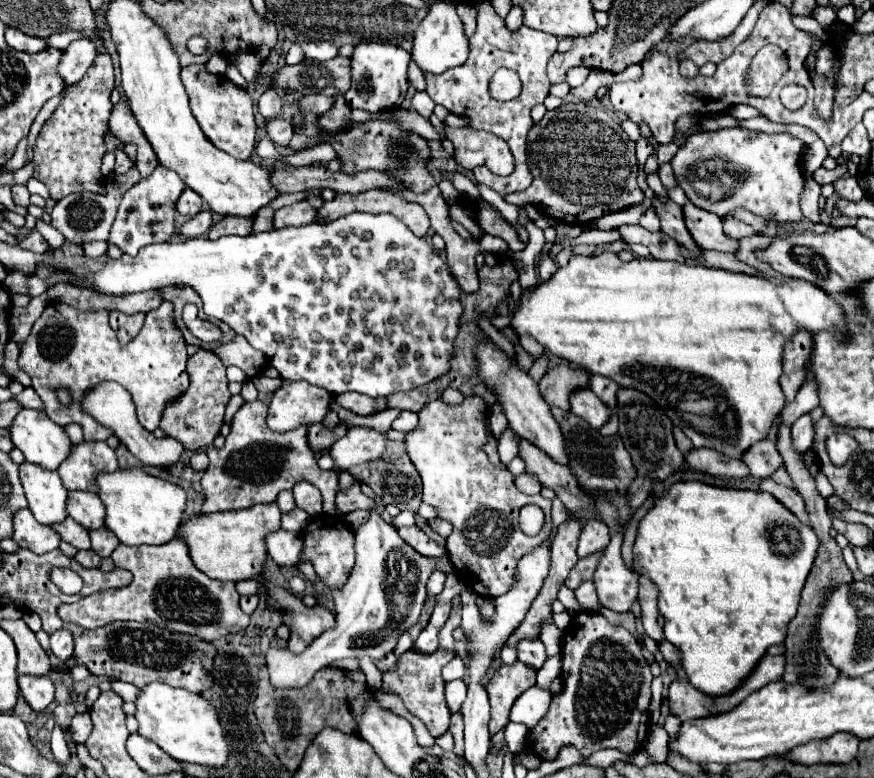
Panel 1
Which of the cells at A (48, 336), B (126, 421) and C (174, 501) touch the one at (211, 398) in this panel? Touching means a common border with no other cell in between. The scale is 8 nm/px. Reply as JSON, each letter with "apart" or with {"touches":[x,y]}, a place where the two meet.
{"A":{"touches":[179,396]},"B":{"touches":[177,441]},"C":"apart"}

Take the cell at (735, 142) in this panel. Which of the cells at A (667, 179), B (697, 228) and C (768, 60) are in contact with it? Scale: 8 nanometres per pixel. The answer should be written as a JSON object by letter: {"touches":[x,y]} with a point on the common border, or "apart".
{"A":{"touches":[673,174]},"B":{"touches":[704,209]},"C":"apart"}

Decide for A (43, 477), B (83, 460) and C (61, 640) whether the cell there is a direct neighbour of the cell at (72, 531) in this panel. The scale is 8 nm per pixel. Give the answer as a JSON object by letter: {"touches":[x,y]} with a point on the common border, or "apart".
{"A":{"touches":[60,522]},"B":"apart","C":"apart"}

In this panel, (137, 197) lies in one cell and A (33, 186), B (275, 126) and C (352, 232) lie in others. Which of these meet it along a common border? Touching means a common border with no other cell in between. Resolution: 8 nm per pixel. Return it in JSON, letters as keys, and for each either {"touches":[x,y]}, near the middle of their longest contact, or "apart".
{"A":"apart","B":"apart","C":{"touches":[144,246]}}

